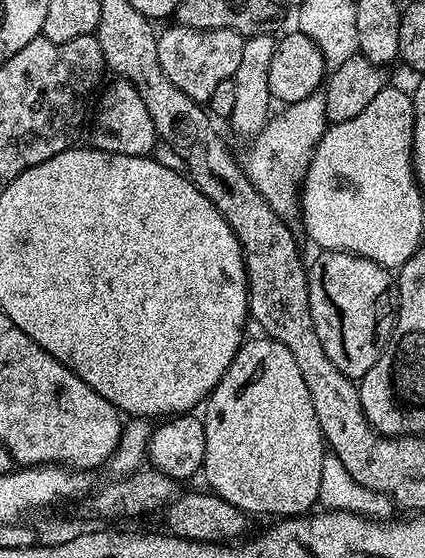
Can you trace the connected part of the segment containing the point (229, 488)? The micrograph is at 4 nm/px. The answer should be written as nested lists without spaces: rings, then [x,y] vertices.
[[[258,337],[248,338],[233,357],[229,369],[221,377],[221,381],[215,386],[209,398],[206,400],[207,412],[201,415],[203,428],[205,429],[205,457],[201,468],[202,478],[207,478],[206,486],[214,494],[220,495],[225,501],[229,501],[235,507],[239,507],[245,513],[255,515],[275,515],[271,517],[298,517],[308,514],[311,506],[319,503],[319,490],[321,489],[321,469],[323,468],[323,457],[325,454],[325,440],[323,430],[317,419],[317,413],[313,407],[313,397],[309,395],[309,388],[305,383],[305,377],[301,369],[297,367],[297,361],[293,361],[293,353],[285,349],[276,339]]]

